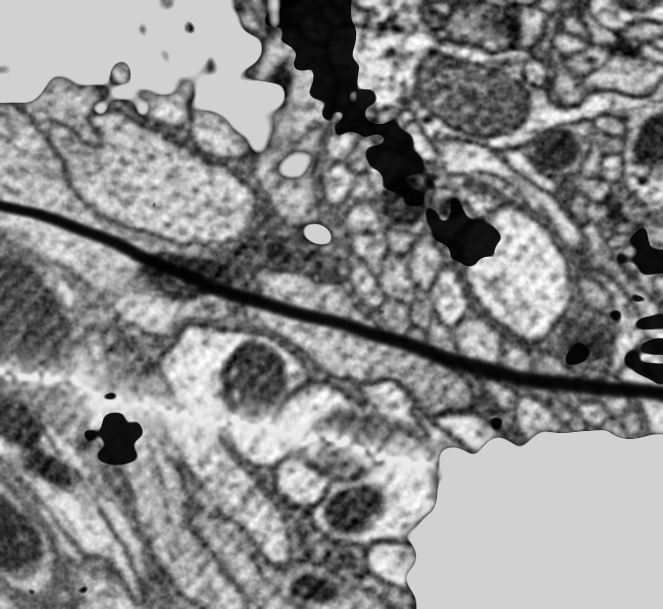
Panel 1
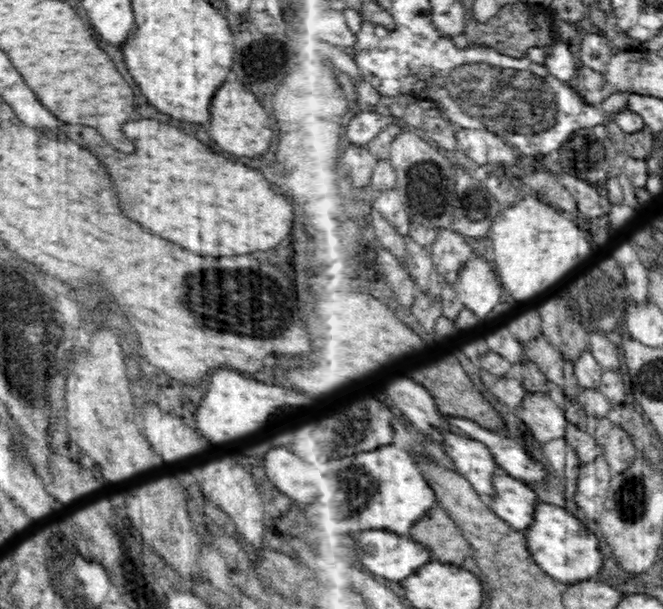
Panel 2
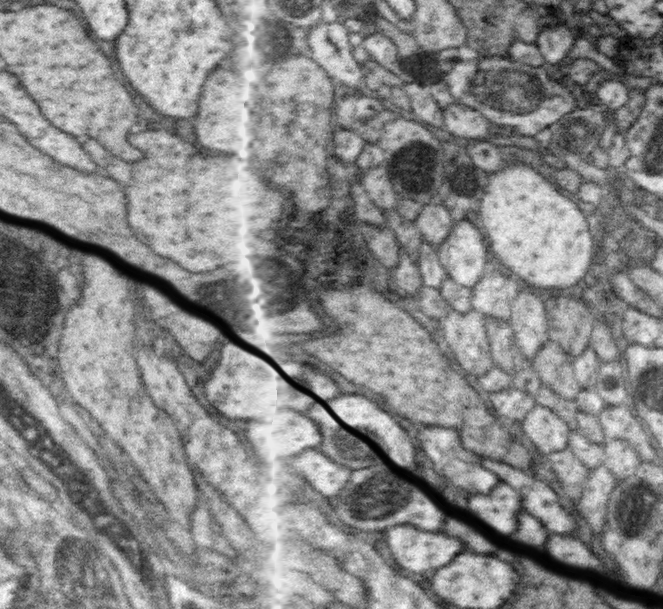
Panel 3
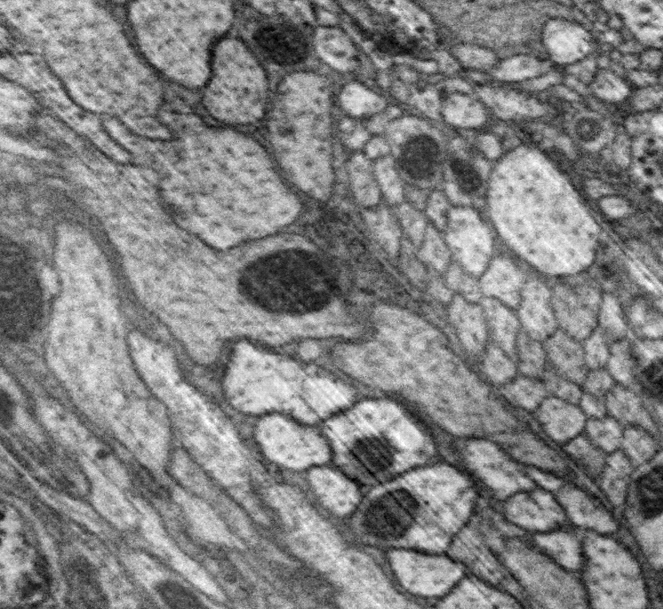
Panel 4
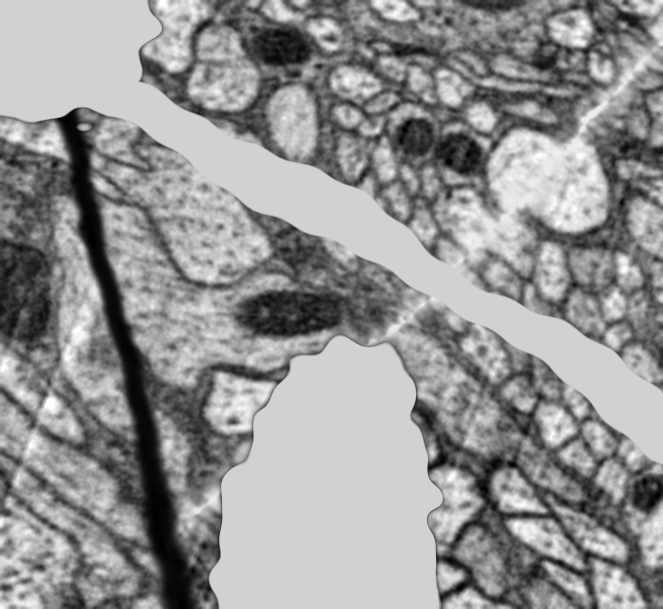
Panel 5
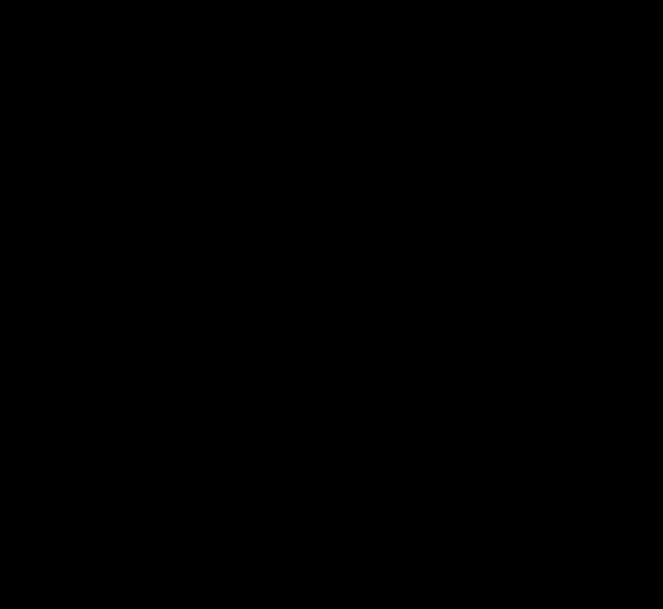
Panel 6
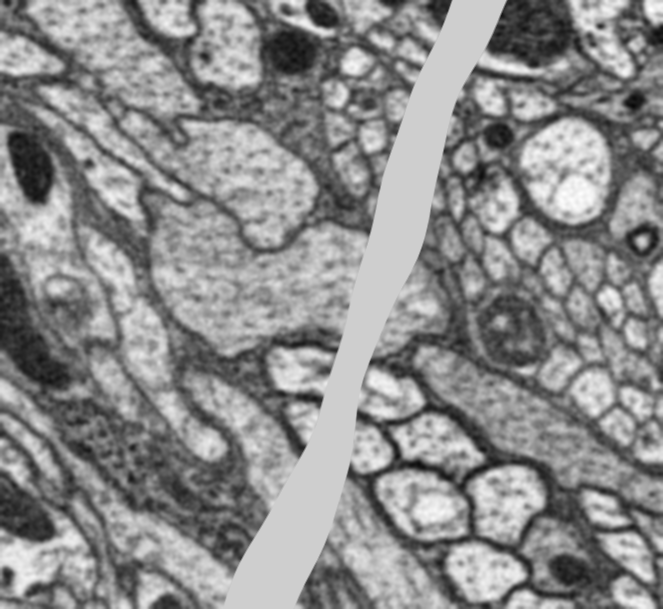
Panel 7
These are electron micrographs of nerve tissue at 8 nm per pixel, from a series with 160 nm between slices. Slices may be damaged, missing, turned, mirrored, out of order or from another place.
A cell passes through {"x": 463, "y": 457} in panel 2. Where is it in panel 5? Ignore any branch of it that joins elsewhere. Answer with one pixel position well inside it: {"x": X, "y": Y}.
{"x": 544, "y": 536}

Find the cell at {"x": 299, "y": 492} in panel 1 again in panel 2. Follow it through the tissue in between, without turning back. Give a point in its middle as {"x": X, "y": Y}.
{"x": 289, "y": 475}

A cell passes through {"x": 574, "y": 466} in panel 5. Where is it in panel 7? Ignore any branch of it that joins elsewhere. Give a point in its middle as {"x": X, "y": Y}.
{"x": 619, "y": 425}

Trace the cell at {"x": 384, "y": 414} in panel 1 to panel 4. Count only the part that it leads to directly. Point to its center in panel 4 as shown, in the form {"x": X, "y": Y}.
{"x": 505, "y": 478}

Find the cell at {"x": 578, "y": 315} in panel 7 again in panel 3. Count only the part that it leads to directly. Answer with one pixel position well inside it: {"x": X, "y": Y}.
{"x": 557, "y": 370}

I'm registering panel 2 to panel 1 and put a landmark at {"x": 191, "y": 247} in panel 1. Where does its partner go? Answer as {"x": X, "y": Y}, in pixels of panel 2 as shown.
{"x": 214, "y": 253}

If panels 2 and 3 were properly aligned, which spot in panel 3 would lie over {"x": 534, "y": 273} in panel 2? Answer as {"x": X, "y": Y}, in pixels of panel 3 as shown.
{"x": 519, "y": 254}

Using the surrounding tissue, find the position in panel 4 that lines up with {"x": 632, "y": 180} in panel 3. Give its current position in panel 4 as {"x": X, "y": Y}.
{"x": 635, "y": 185}

